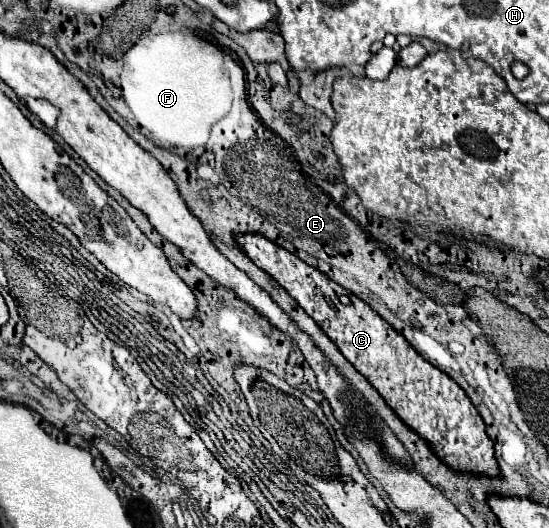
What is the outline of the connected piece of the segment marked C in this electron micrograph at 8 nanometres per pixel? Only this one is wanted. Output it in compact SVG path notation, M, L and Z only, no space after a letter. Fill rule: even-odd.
M239 235L239 247L243 247L249 259L269 273L305 309L327 337L333 339L345 359L379 391L379 395L383 395L407 427L427 439L429 447L447 463L447 467L471 471L471 475L501 477L493 441L467 393L447 373L425 361L407 339L381 319L363 299L261 235Z

